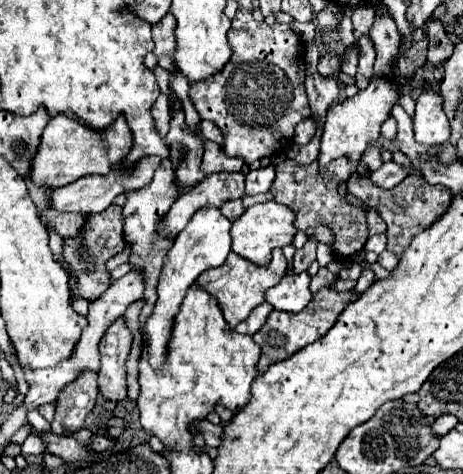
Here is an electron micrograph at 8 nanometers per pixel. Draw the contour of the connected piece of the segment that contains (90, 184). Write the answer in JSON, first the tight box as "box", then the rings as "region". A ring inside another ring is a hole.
{"box":[50,156,158,214],"region":[[[152,156],[152,158],[142,158],[130,172],[124,172],[124,170],[110,170],[108,174],[104,176],[84,176],[80,178],[78,182],[72,182],[68,186],[62,186],[62,188],[54,188],[50,192],[50,204],[58,210],[58,212],[78,212],[78,214],[98,214],[102,210],[106,210],[112,200],[126,192],[126,190],[138,190],[142,186],[146,186],[152,176],[154,176],[154,168],[158,166],[158,160]]]}

